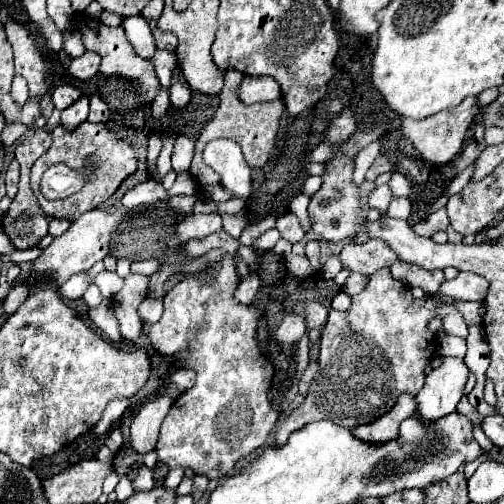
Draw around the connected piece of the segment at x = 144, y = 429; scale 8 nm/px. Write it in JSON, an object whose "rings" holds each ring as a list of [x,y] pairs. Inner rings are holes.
{"rings":[[[159,396],[143,404],[143,408],[137,412],[131,424],[131,446],[137,453],[144,455],[155,448],[159,426],[165,420],[171,404],[173,400],[169,396]]]}

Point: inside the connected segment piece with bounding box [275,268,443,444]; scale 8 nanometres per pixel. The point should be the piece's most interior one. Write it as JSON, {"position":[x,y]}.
{"position":[376,350]}

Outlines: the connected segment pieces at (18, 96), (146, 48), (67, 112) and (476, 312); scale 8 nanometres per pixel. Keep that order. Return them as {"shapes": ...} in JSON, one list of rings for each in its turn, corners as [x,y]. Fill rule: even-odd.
{"shapes":[[[[16,75],[13,79],[10,92],[19,106],[24,105],[29,98],[27,81],[23,77]]],[[[139,14],[127,16],[127,18],[123,18],[123,28],[125,28],[127,40],[141,54],[141,58],[153,58],[155,42],[153,42],[153,34],[151,34],[145,18]]],[[[83,96],[83,98],[79,98],[79,102],[73,102],[71,108],[65,108],[61,112],[61,124],[67,130],[73,130],[75,126],[79,126],[81,122],[87,120],[87,114],[89,114],[89,98]]],[[[457,302],[457,308],[468,326],[482,324],[483,314],[487,312],[483,302]]]]}

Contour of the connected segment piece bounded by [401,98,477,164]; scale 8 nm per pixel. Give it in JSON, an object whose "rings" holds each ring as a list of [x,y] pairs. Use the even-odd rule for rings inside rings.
{"rings":[[[465,98],[463,104],[455,106],[455,110],[445,110],[445,112],[439,112],[431,118],[425,118],[425,120],[405,118],[403,124],[401,124],[401,130],[403,130],[403,136],[409,138],[415,144],[415,148],[419,150],[419,154],[427,162],[431,162],[431,164],[449,164],[455,158],[455,154],[461,150],[467,128],[471,126],[475,114],[477,114],[475,98]]]}

